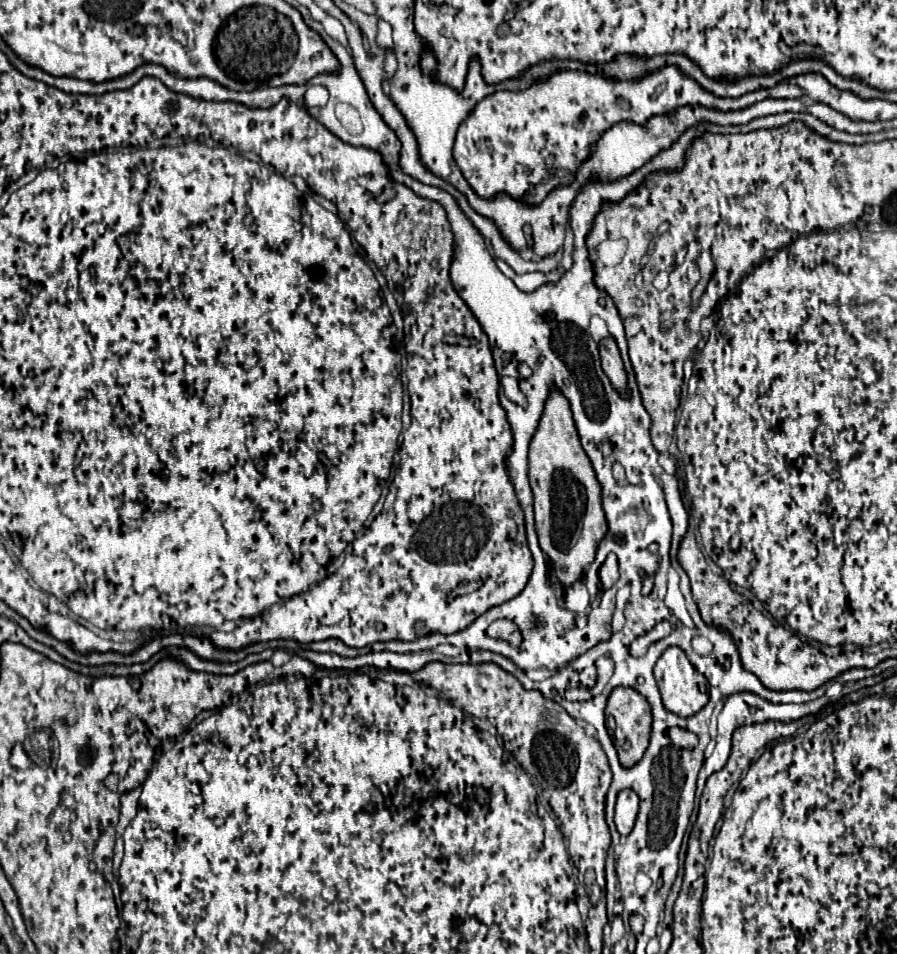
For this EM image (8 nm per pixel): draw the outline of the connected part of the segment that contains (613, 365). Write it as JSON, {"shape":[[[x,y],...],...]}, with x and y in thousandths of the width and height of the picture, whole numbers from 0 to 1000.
{"shape":[[[676,354],[676,356],[669,358],[669,375],[671,375],[671,388],[680,396],[682,405],[687,407],[687,411],[691,415],[700,417],[700,413],[702,413],[700,407],[698,407],[700,394],[698,394],[698,388],[696,388],[689,363],[687,363],[687,358],[682,354]]]}

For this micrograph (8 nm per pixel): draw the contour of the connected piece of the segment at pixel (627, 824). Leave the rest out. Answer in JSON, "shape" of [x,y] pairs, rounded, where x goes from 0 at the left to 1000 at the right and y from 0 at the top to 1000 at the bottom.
{"shape":[[[693,828],[687,836],[687,851],[685,851],[685,862],[687,862],[687,870],[691,872],[691,876],[700,876],[702,870],[707,868],[709,862],[709,853],[711,853],[711,834],[705,828]]]}

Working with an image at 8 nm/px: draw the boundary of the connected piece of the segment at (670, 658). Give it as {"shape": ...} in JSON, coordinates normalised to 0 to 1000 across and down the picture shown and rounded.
{"shape":[[[747,677],[738,683],[738,688],[734,690],[731,698],[729,698],[729,711],[734,715],[736,727],[738,727],[738,736],[742,740],[742,744],[756,748],[756,751],[771,751],[776,746],[780,746],[787,738],[789,738],[789,713],[785,711],[785,706],[780,706],[771,694],[767,692],[765,683],[756,677]]]}

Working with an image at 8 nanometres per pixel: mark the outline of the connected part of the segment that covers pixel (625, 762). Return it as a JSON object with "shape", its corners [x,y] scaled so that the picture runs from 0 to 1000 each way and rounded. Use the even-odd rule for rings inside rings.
{"shape":[[[691,719],[682,723],[674,748],[682,751],[687,757],[687,763],[680,763],[680,769],[689,784],[691,801],[696,805],[705,805],[718,792],[725,778],[727,763],[725,738],[707,721]],[[696,778],[702,780],[700,786],[693,786]]]}

